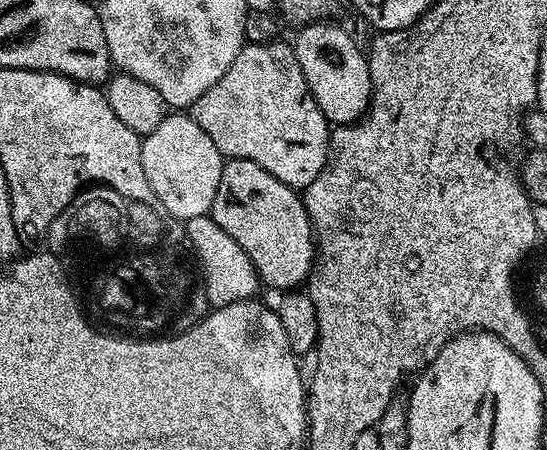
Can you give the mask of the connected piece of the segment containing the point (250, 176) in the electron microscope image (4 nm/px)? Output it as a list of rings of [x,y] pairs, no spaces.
[[[227,159],[208,214],[248,254],[259,281],[266,288],[298,290],[309,281],[316,263],[316,241],[308,210],[301,195],[280,182],[280,178],[272,178],[264,166]]]

